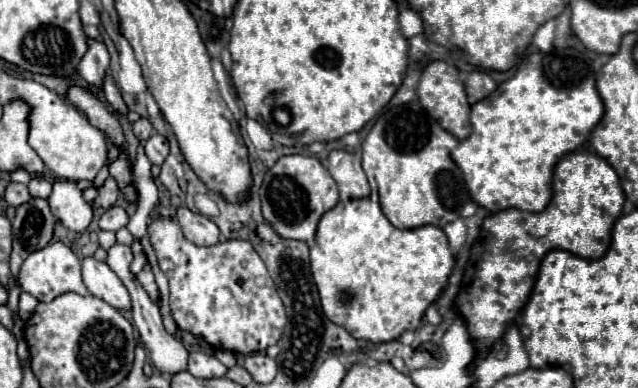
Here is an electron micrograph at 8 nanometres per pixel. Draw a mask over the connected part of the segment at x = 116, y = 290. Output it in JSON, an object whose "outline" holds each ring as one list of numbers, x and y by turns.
{"outline":[[93,257,83,259,83,281,85,287,105,303,109,303,115,309,131,311,131,299,125,289,125,285,111,273,105,261,97,261]]}

